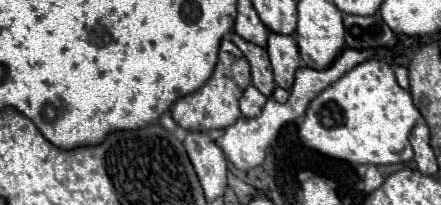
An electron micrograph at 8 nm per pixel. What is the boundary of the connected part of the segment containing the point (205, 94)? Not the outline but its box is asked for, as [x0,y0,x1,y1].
[170,39,250,133]

